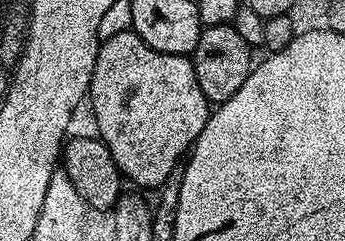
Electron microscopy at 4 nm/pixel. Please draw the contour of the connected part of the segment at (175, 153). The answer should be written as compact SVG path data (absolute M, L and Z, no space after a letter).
M131 30L107 37L101 43L98 58L94 62L90 104L91 100L92 116L96 119L95 131L120 167L121 177L125 181L133 180L140 188L155 190L163 189L170 174L177 171L182 157L196 143L210 115L210 103L203 96L198 78L195 77L193 61L186 56L154 50Z

